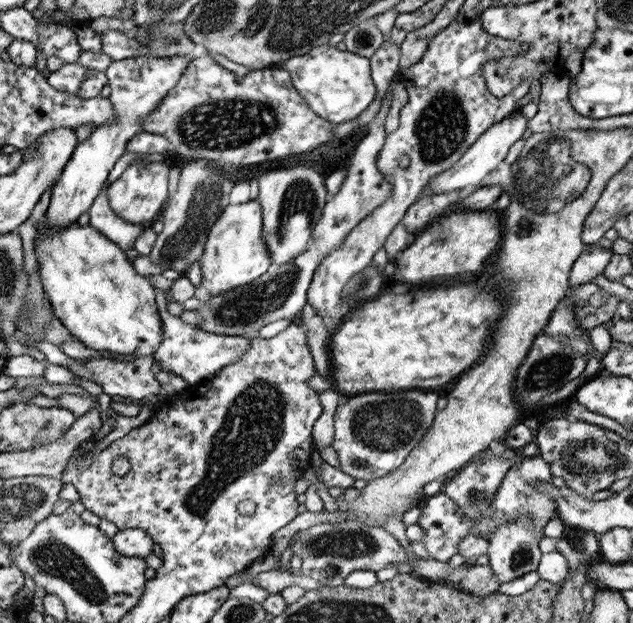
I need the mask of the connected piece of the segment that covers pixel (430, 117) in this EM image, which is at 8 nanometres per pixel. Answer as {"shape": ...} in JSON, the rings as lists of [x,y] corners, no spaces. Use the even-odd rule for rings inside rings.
{"shape":[[[471,19],[469,22],[459,23],[452,21],[441,31],[431,37],[425,54],[421,60],[412,64],[400,74],[400,80],[406,84],[409,94],[409,102],[399,112],[398,128],[387,135],[382,149],[379,151],[376,165],[379,172],[383,173],[385,180],[392,186],[391,195],[383,204],[380,204],[369,216],[363,219],[343,240],[343,244],[323,259],[318,265],[317,274],[314,275],[313,285],[309,288],[309,303],[313,309],[317,310],[319,317],[326,323],[330,337],[330,320],[344,320],[352,311],[350,301],[347,296],[343,296],[343,289],[347,281],[353,275],[360,273],[370,265],[375,252],[383,247],[387,236],[400,223],[407,208],[417,201],[423,194],[426,184],[439,173],[451,168],[455,162],[461,158],[462,154],[491,126],[505,120],[513,113],[518,112],[517,102],[519,102],[528,92],[531,80],[523,80],[517,88],[513,88],[509,94],[498,98],[485,86],[483,78],[483,67],[487,61],[515,55],[515,53],[525,53],[527,44],[520,44],[515,40],[504,39],[503,37],[492,35],[483,29],[481,19]],[[408,155],[410,163],[408,167],[403,167],[401,156]]]}

